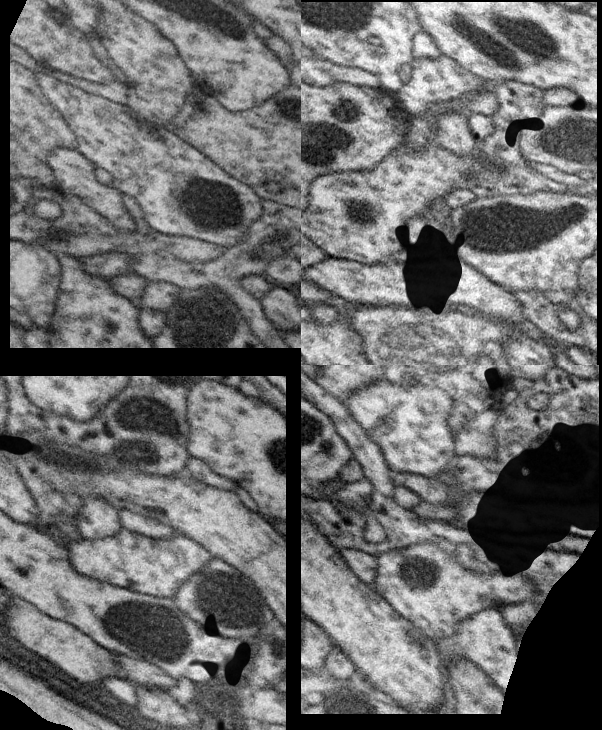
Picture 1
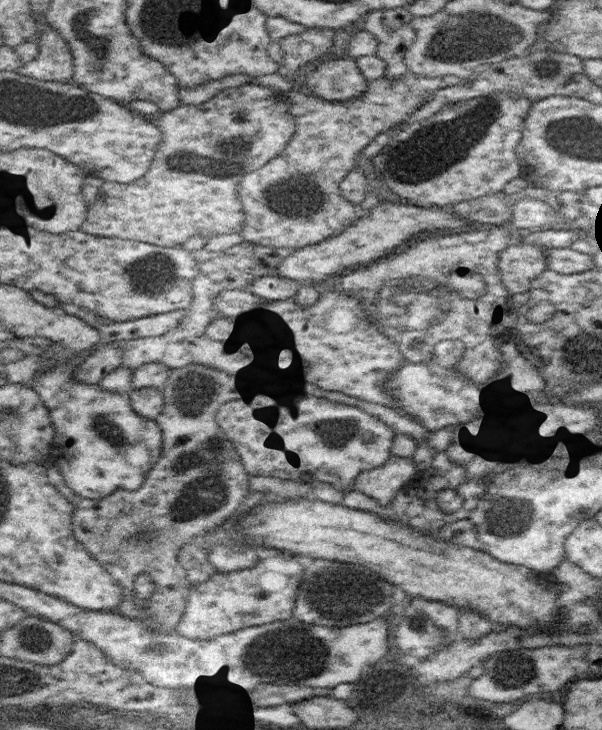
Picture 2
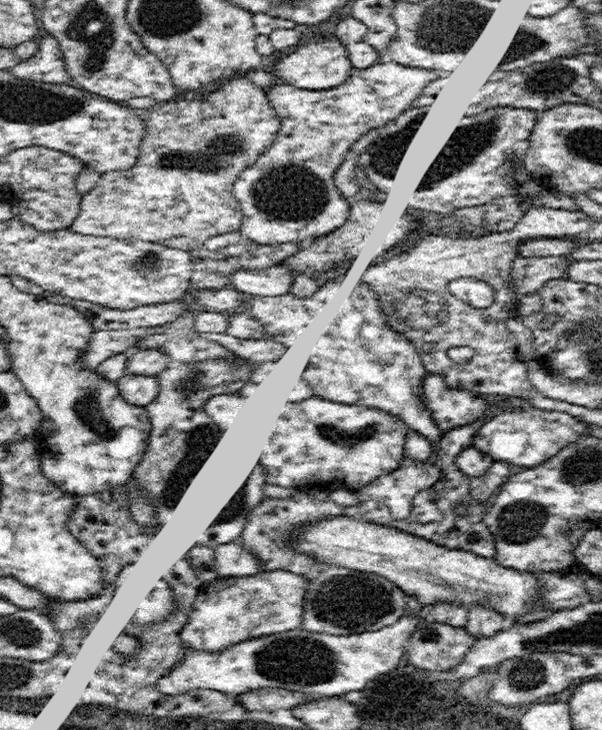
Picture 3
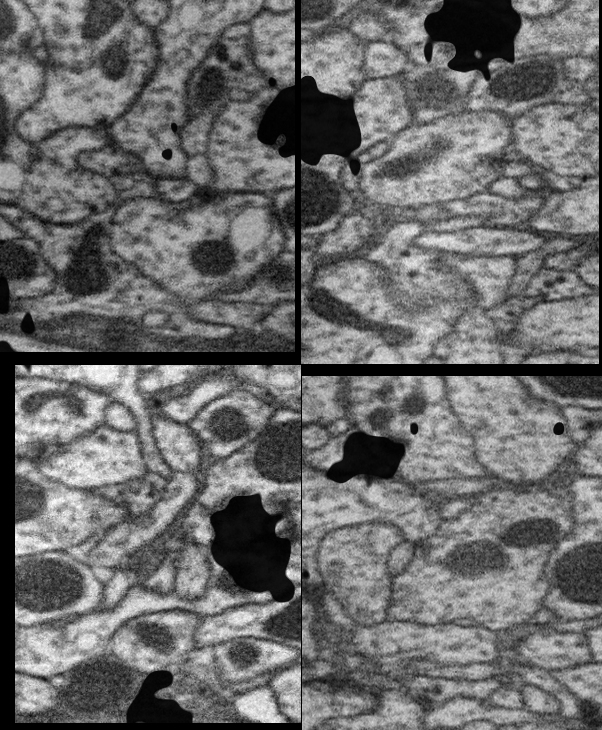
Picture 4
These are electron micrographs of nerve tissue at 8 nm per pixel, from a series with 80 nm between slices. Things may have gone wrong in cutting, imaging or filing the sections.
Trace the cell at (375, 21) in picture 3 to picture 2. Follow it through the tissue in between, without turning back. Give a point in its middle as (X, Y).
(394, 28)

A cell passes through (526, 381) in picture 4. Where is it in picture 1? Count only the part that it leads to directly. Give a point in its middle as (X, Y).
(481, 20)

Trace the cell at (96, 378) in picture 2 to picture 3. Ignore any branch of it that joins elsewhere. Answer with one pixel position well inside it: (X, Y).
(106, 345)

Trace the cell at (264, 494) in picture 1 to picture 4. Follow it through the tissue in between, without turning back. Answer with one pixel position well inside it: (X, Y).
(34, 419)

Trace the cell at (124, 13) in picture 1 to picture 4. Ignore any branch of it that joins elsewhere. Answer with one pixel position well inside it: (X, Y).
(352, 560)

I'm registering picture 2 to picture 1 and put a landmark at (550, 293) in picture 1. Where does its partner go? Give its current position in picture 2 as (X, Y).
(499, 190)

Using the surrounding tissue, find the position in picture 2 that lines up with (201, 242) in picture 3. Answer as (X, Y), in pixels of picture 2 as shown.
(205, 245)

